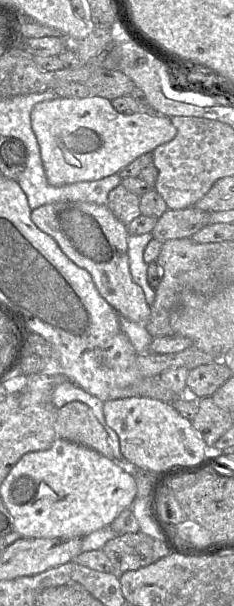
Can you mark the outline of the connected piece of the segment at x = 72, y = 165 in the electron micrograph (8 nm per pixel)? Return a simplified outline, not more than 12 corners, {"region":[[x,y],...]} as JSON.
{"region":[[97,95],[39,102],[52,186],[119,173],[177,133]]}

